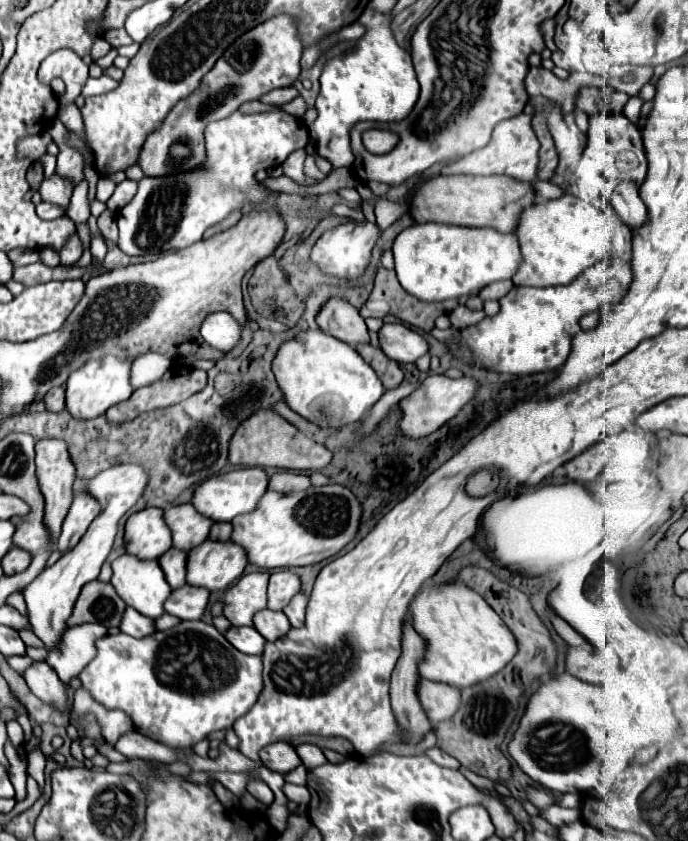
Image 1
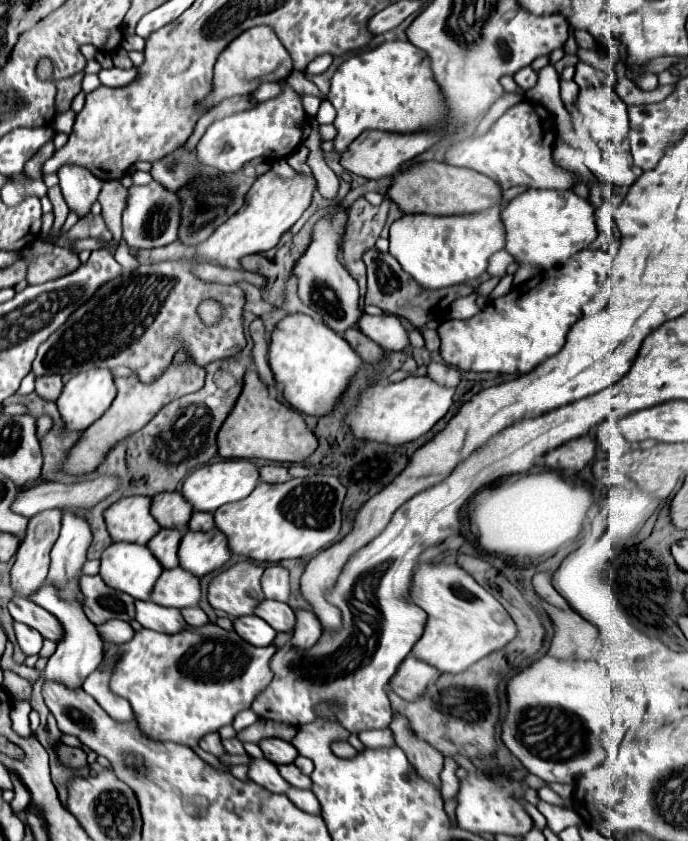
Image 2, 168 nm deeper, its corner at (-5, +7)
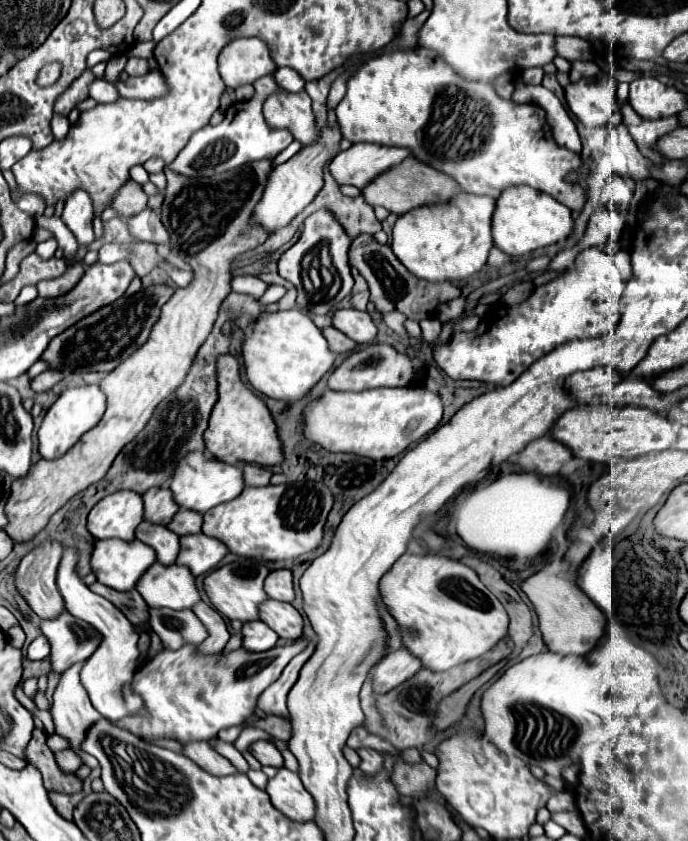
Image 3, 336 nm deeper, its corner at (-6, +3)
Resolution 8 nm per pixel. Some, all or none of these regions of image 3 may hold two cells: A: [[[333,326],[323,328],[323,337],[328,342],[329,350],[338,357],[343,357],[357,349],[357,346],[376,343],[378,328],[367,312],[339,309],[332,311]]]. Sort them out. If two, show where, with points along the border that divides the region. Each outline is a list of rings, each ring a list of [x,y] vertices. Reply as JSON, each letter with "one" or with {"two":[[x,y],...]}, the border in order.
{"A":{"two":[[332,326],[347,335],[357,345]]}}

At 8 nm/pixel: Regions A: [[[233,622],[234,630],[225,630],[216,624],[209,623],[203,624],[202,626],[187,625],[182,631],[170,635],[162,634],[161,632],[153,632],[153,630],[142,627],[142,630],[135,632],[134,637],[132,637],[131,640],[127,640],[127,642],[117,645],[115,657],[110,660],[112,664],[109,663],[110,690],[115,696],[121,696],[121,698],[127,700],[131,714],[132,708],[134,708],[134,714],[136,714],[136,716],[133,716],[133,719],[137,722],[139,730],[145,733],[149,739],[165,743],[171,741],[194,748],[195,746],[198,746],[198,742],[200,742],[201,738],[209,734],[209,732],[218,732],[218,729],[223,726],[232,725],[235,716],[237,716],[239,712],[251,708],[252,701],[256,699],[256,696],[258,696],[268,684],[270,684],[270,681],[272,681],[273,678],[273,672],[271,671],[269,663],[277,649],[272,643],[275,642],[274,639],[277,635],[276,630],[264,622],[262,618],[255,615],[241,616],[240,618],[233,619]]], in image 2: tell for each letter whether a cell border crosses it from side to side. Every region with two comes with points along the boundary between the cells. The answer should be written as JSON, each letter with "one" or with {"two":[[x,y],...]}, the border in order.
{"A":{"two":[[234,629],[243,639],[254,645],[272,645]]}}

